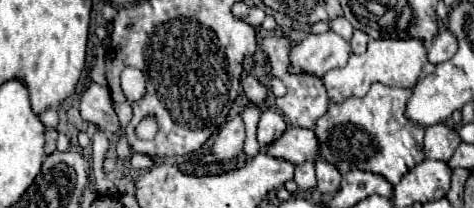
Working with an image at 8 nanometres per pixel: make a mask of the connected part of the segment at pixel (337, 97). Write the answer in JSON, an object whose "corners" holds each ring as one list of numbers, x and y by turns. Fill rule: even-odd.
{"corners":[[369,39,369,47,361,55,351,55,349,63,343,69,333,69,327,75,323,75,323,85,329,93,329,99,335,103,341,103,345,97,365,97,371,83,379,81,383,85,391,87,413,87,421,75,421,67,427,63,427,51,421,39]]}

